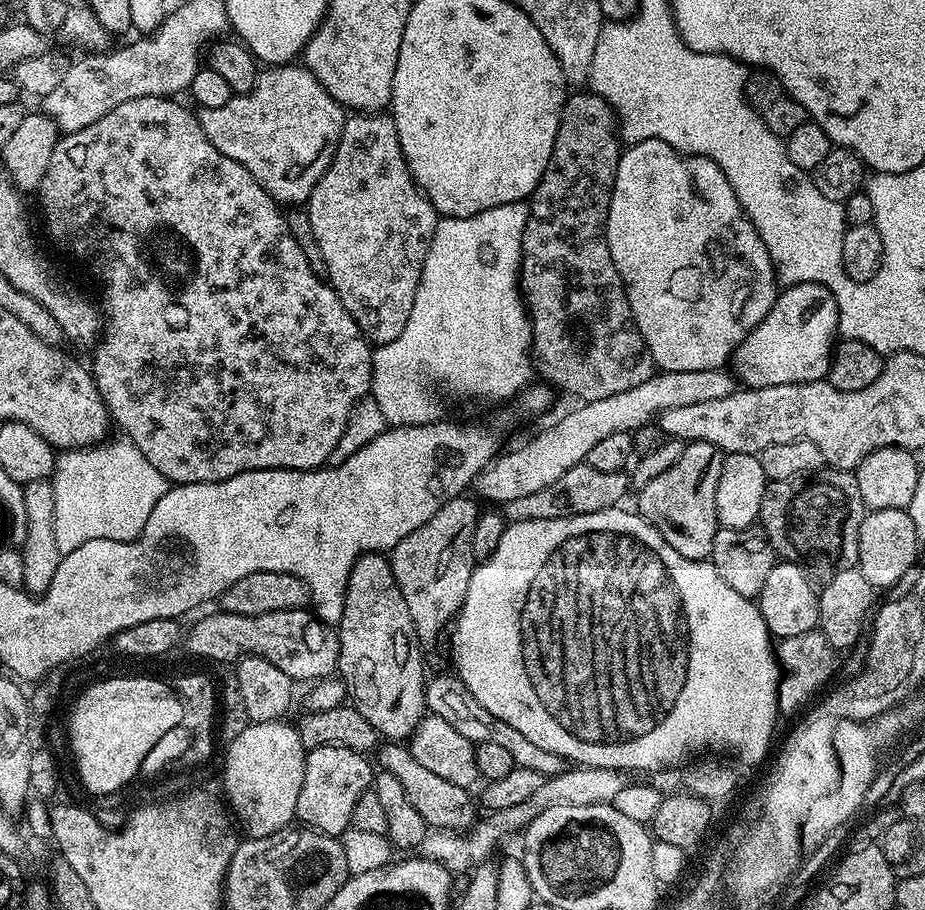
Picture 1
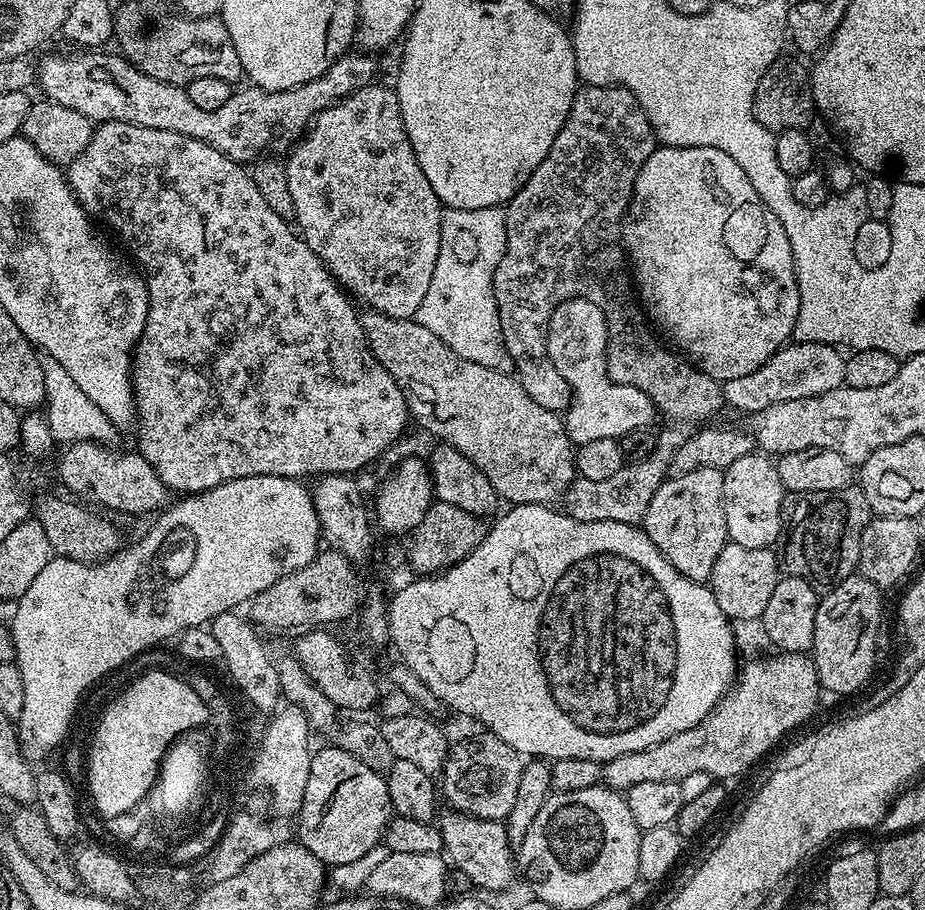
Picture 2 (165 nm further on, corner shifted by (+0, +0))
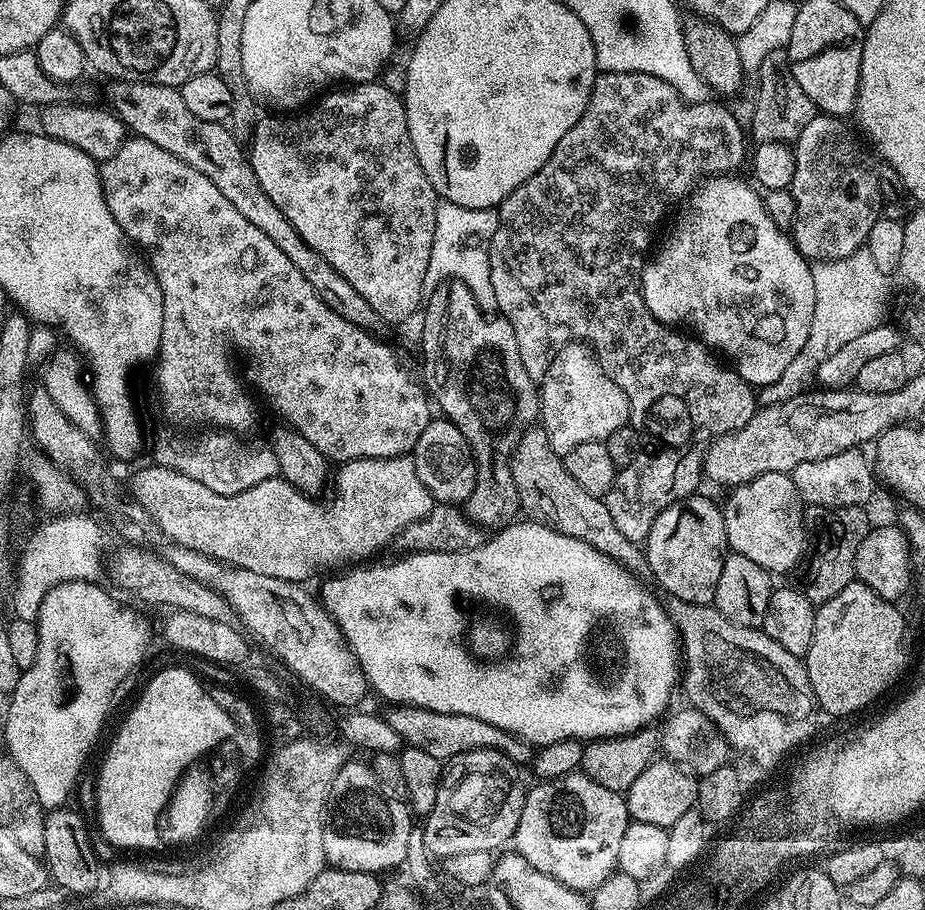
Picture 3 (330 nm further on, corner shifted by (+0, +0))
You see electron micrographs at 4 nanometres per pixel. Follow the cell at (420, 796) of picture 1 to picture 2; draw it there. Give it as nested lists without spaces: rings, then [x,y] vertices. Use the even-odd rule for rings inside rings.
[[[455,810],[445,813],[445,816],[443,813],[439,817],[438,827],[444,843],[442,852],[450,861],[451,867],[456,867],[470,883],[477,884],[488,892],[500,892],[503,888],[510,887],[512,868],[514,872],[514,848],[508,842],[505,825],[499,820],[477,820],[465,812]]]

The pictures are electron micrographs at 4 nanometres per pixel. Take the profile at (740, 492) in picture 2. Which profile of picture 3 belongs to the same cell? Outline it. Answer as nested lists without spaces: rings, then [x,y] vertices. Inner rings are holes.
[[[787,472],[762,474],[745,484],[731,489],[728,501],[723,501],[722,511],[726,538],[732,552],[758,562],[769,574],[788,572],[801,563],[806,552],[804,535],[804,509],[798,490]]]

